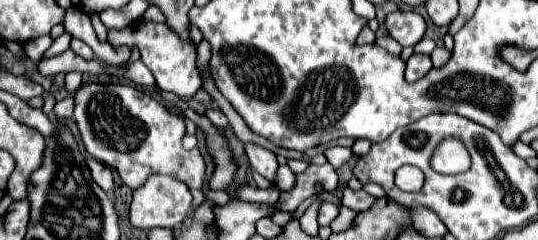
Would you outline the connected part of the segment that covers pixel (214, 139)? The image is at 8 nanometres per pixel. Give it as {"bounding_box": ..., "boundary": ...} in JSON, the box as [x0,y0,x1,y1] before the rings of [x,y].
{"bounding_box":[184,107,235,189],"boundary":[[[188,107],[184,114],[193,121],[198,128],[203,129],[207,133],[207,145],[209,145],[209,153],[215,159],[215,173],[209,181],[211,189],[227,189],[227,185],[231,183],[233,175],[235,175],[235,161],[231,157],[231,151],[225,143],[225,137],[217,131],[215,125],[211,125],[211,121],[205,115],[199,115],[191,107]]]}

